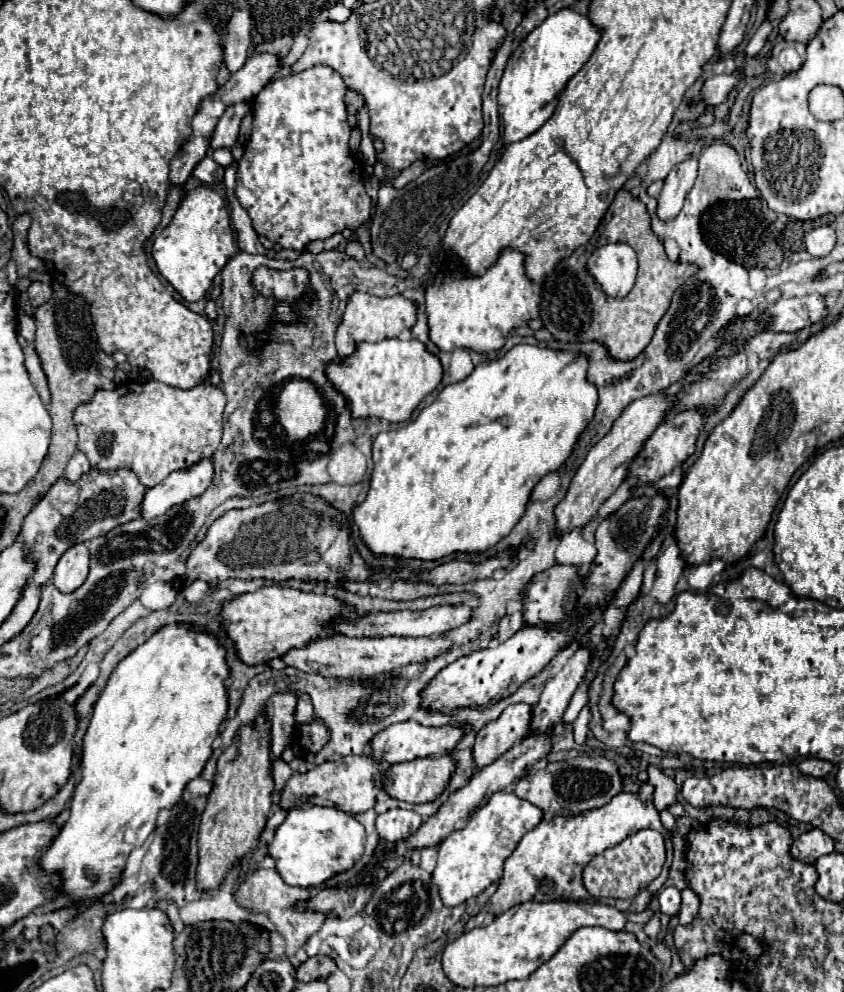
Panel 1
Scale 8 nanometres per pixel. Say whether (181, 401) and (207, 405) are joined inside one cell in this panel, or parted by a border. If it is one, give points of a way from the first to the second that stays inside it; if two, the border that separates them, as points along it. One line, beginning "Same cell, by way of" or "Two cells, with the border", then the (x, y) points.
Same cell, by way of (194, 406)

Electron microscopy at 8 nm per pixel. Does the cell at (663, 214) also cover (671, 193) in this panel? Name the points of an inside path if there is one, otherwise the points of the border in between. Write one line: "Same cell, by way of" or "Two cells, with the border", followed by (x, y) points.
Same cell, by way of (669, 204)

